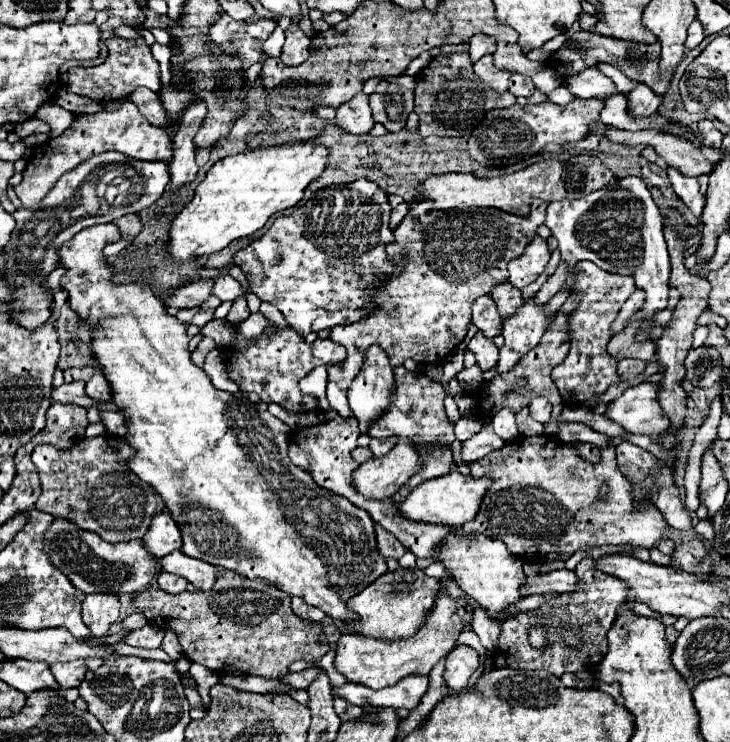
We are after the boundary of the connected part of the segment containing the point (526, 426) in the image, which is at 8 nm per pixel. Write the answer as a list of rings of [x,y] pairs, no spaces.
[[[523,408],[521,412],[517,412],[517,430],[519,430],[521,436],[541,436],[541,434],[545,434],[543,424],[531,420],[527,408]]]

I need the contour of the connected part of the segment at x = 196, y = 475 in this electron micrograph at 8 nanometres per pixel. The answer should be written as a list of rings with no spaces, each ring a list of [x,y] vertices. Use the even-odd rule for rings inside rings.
[[[99,224],[99,226],[91,226],[81,230],[79,234],[75,234],[67,244],[63,244],[59,248],[59,266],[63,266],[67,272],[61,278],[61,288],[67,290],[69,294],[69,304],[75,310],[75,314],[79,316],[79,320],[85,320],[91,328],[91,350],[93,356],[97,358],[97,362],[101,364],[101,370],[111,386],[111,394],[113,394],[113,402],[119,408],[119,412],[125,416],[125,426],[127,426],[127,434],[125,440],[131,444],[131,448],[135,450],[135,456],[131,456],[127,460],[127,466],[147,484],[151,484],[157,494],[165,500],[165,508],[171,514],[171,518],[175,520],[175,524],[181,530],[181,538],[183,538],[183,552],[191,558],[201,558],[213,566],[221,566],[227,570],[233,570],[249,580],[267,580],[273,586],[281,588],[283,592],[287,592],[289,596],[299,596],[303,598],[307,604],[321,608],[325,614],[329,614],[333,620],[339,622],[355,622],[357,614],[347,610],[347,600],[349,596],[359,594],[367,584],[371,584],[373,580],[377,580],[381,574],[387,572],[387,564],[385,558],[379,556],[377,552],[377,544],[375,544],[375,530],[373,530],[373,522],[371,516],[367,516],[367,512],[363,512],[361,508],[355,508],[349,500],[335,496],[333,492],[321,488],[315,484],[315,480],[311,478],[311,474],[305,468],[295,466],[289,460],[287,454],[287,446],[289,446],[289,432],[291,428],[287,424],[283,424],[281,420],[277,420],[275,416],[271,416],[267,410],[259,410],[255,408],[255,404],[247,398],[237,398],[229,392],[221,392],[211,384],[211,378],[205,374],[203,368],[195,366],[191,360],[191,352],[189,352],[189,336],[187,336],[187,324],[179,322],[175,316],[167,314],[165,304],[153,294],[153,290],[145,284],[145,282],[131,282],[131,284],[113,284],[111,282],[111,266],[105,260],[103,248],[109,242],[115,242],[121,238],[121,232],[115,224]]]

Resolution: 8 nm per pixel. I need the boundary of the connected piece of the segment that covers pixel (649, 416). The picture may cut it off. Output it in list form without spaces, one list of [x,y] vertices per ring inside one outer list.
[[[655,382],[627,388],[623,396],[609,404],[605,416],[621,424],[631,434],[659,436],[671,428],[671,422],[657,400],[657,392],[659,386]]]

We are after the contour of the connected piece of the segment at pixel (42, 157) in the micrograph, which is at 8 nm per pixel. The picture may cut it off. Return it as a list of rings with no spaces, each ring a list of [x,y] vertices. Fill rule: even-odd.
[[[125,102],[119,110],[107,112],[105,110],[94,113],[84,114],[76,118],[71,124],[71,128],[65,130],[59,138],[49,140],[43,146],[33,148],[31,158],[27,160],[27,168],[23,172],[23,182],[15,188],[17,198],[21,200],[23,206],[33,206],[43,196],[47,196],[49,188],[53,188],[55,180],[59,180],[65,172],[71,168],[77,168],[83,160],[101,154],[105,150],[119,150],[131,158],[139,160],[161,160],[169,162],[171,160],[171,136],[163,128],[155,128],[153,124],[147,124],[143,116],[137,114],[137,108],[133,102]]]

